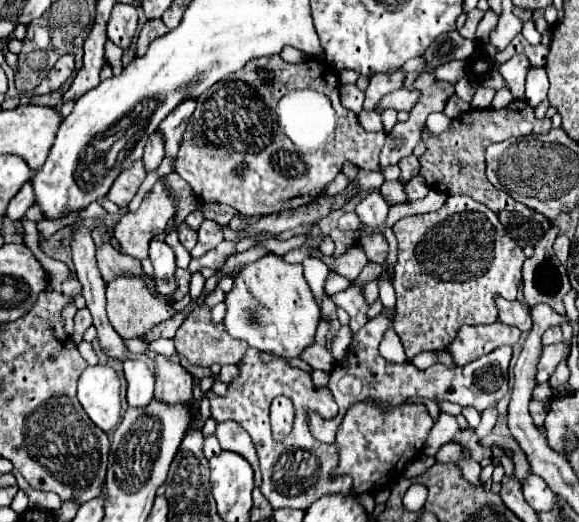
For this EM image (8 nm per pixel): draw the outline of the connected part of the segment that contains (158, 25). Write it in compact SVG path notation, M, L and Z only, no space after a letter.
M161 19L147 21L147 23L141 27L141 31L139 31L139 39L137 39L137 55L141 57L141 55L147 51L149 43L151 43L153 39L165 35L165 31L169 31L169 29L165 27L165 23L163 23Z

